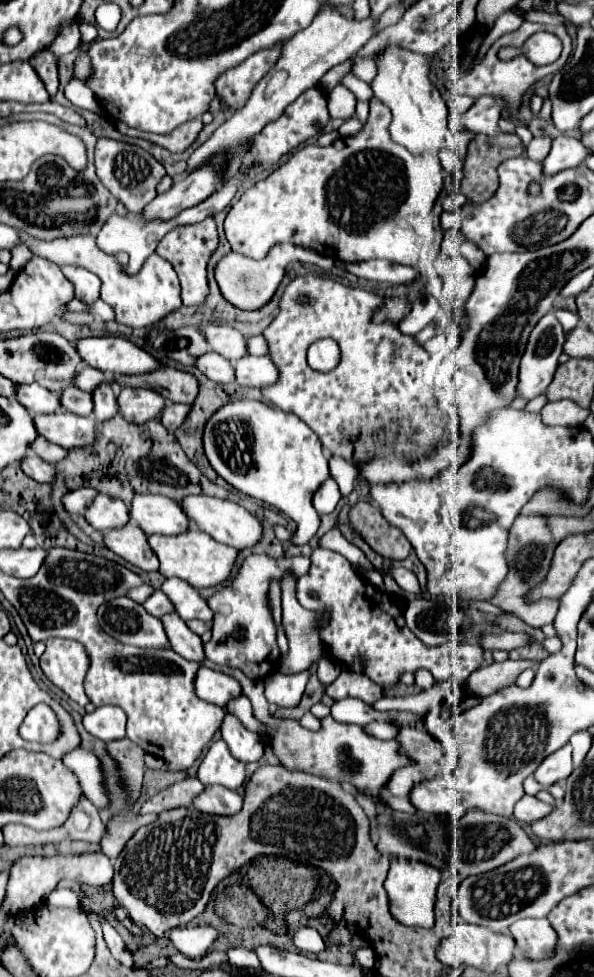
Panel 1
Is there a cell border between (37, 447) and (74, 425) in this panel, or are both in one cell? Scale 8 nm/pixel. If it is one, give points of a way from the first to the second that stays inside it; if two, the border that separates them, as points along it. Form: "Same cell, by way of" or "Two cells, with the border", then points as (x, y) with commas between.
Two cells, with the border (39, 437), (44, 437), (46, 438), (46, 440), (48, 440), (48, 442), (58, 444), (58, 446), (62, 446), (62, 448), (65, 448), (69, 451)

